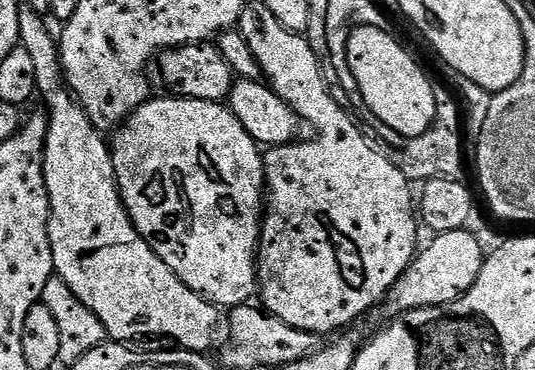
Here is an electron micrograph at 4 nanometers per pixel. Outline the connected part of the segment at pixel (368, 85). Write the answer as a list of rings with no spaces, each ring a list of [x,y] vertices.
[[[356,25],[347,36],[347,63],[369,112],[402,138],[420,138],[435,122],[435,86],[415,63],[414,56],[383,29],[382,25]]]

